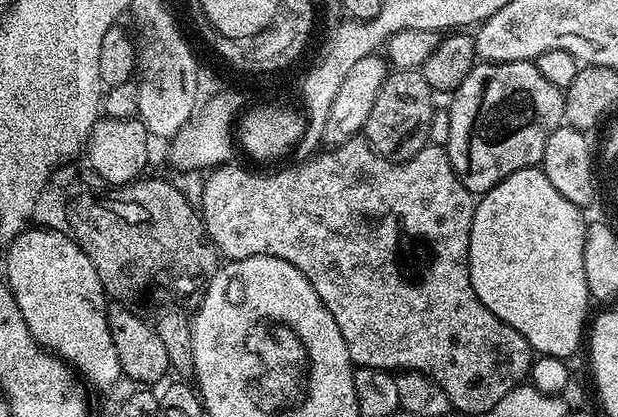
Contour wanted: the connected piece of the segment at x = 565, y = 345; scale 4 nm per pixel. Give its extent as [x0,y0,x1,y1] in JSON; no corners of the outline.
[468,166,592,358]

